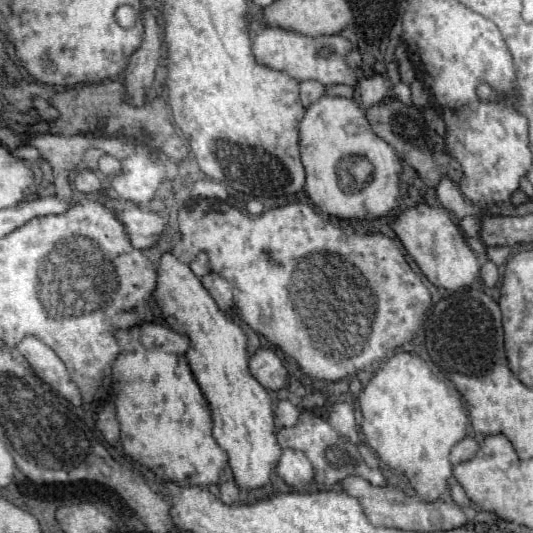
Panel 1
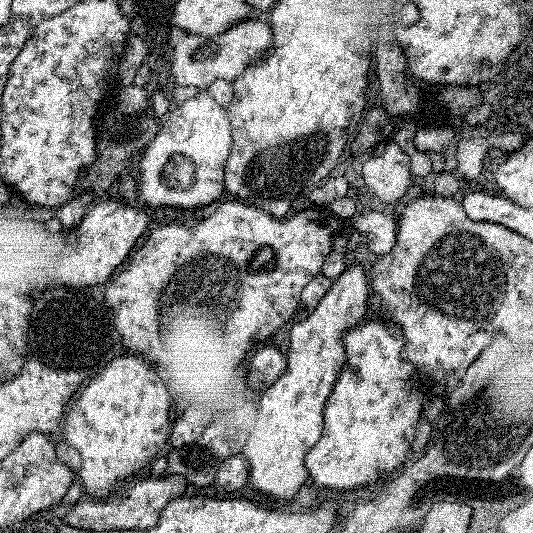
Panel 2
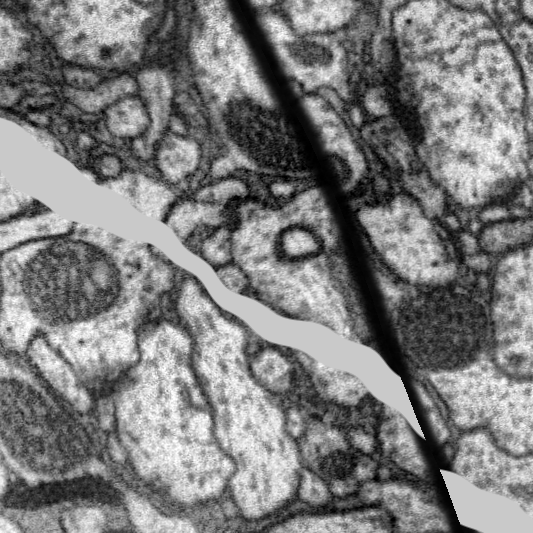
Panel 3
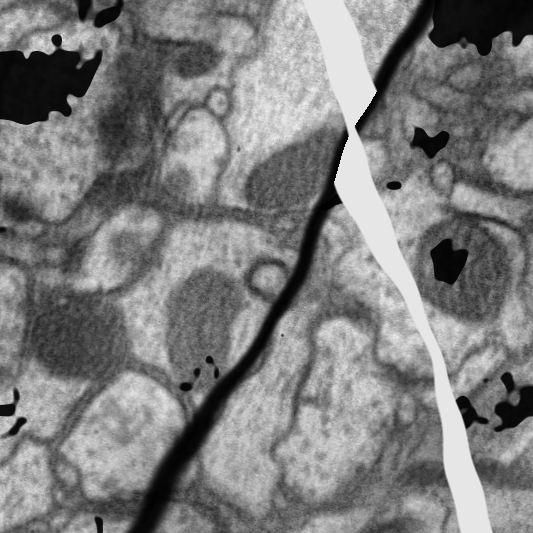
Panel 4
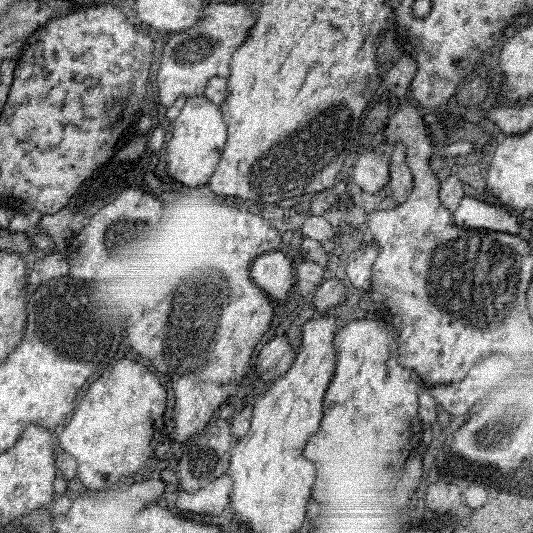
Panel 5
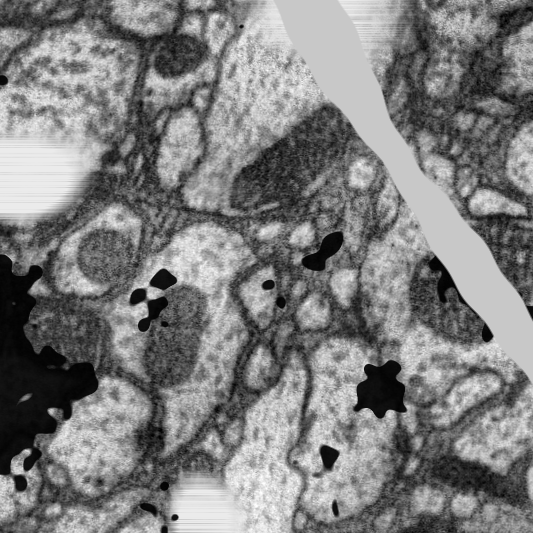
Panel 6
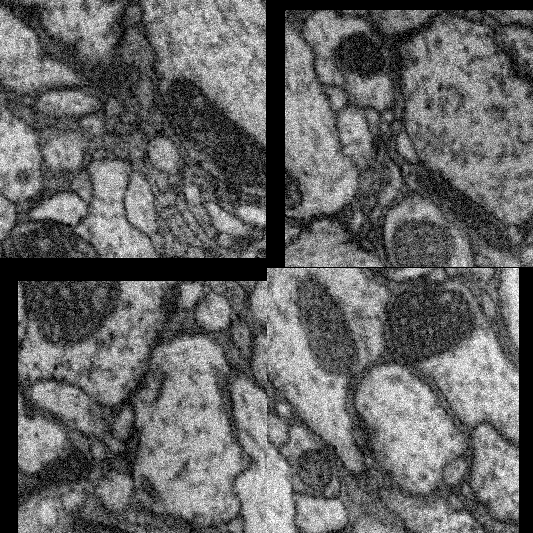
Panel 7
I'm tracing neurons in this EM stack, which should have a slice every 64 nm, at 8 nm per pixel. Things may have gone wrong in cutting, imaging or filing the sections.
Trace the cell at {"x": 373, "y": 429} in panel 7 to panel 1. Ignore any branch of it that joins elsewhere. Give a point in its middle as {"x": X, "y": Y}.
{"x": 411, "y": 419}

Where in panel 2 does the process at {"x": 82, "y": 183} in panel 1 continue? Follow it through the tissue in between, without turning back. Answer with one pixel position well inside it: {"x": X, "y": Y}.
{"x": 445, "y": 186}

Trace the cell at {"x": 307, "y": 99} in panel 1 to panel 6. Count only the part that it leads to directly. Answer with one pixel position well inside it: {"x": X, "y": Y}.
{"x": 200, "y": 99}

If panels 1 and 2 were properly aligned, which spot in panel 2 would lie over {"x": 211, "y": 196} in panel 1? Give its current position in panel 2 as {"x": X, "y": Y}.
{"x": 321, "y": 196}

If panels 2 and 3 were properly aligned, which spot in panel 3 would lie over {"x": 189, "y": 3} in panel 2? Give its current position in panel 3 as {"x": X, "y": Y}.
{"x": 325, "y": 1}

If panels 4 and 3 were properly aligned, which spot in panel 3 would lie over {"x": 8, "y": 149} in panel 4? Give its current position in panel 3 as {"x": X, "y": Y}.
{"x": 514, "y": 133}

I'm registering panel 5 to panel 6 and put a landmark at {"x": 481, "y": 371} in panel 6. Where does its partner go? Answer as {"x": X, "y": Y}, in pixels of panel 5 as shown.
{"x": 496, "y": 360}

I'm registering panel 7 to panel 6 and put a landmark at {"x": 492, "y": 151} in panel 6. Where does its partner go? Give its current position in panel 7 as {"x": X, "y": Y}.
{"x": 54, "y": 153}

